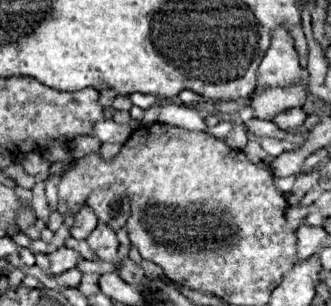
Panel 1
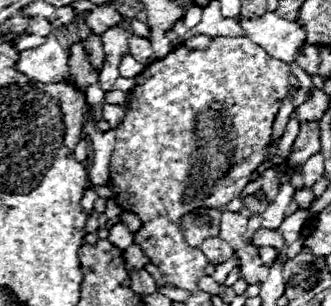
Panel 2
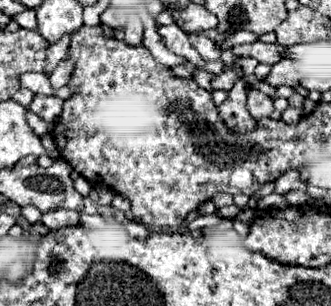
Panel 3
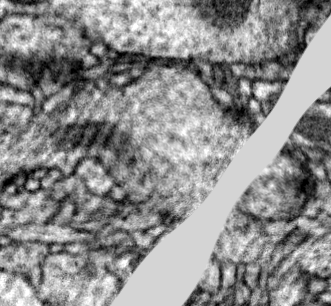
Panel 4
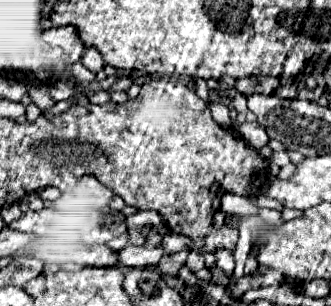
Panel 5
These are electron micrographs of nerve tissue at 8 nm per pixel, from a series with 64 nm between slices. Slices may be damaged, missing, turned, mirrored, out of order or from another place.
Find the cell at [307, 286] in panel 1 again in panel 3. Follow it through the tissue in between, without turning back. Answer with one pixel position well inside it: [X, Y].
[54, 16]

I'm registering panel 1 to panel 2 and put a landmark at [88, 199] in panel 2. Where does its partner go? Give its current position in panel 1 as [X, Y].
[141, 100]

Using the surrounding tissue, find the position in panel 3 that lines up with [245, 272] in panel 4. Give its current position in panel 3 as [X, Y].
[113, 40]

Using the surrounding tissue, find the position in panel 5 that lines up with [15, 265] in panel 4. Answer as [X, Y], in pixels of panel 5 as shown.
[16, 283]

